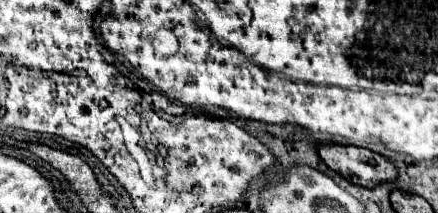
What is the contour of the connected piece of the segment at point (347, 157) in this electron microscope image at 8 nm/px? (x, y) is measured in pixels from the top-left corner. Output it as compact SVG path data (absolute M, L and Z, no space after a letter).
M322 143L318 147L320 159L346 181L362 187L374 187L384 181L394 181L394 165L382 155L354 145Z

